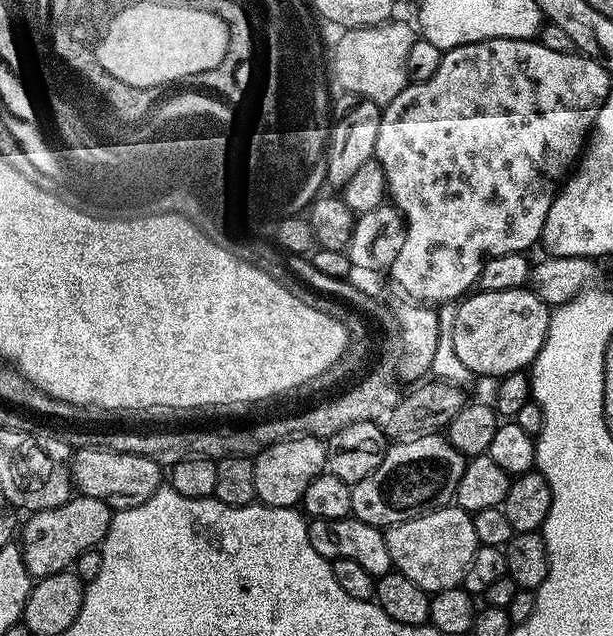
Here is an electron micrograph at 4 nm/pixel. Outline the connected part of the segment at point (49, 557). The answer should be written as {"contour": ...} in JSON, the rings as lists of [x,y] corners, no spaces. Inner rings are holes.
{"contour":[[[73,496],[65,504],[48,510],[37,510],[30,515],[27,523],[21,526],[21,545],[25,568],[32,579],[48,578],[50,574],[62,574],[74,567],[75,561],[87,551],[102,547],[105,536],[111,527],[110,506],[101,500]]]}

